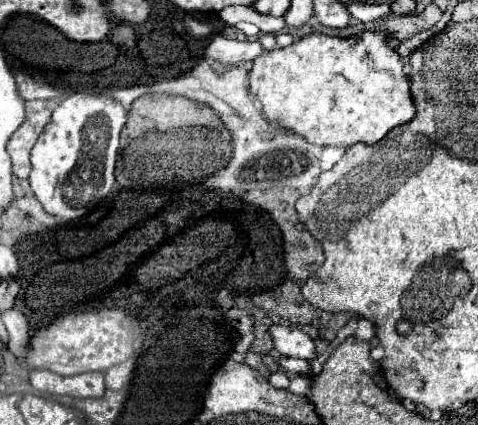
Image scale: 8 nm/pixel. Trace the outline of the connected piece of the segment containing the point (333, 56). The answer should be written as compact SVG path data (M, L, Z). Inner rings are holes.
M363 32L359 38L343 40L337 36L325 34L305 34L297 42L287 48L271 50L253 60L253 68L249 72L249 90L261 102L263 114L269 122L281 126L287 132L303 136L311 144L319 146L353 146L357 142L375 144L389 130L399 124L409 124L409 118L415 114L415 106L411 98L425 98L425 82L429 82L429 74L425 74L425 46L417 48L409 54L411 66L411 96L409 96L409 78L401 70L405 64L393 46L387 44L385 34Z

